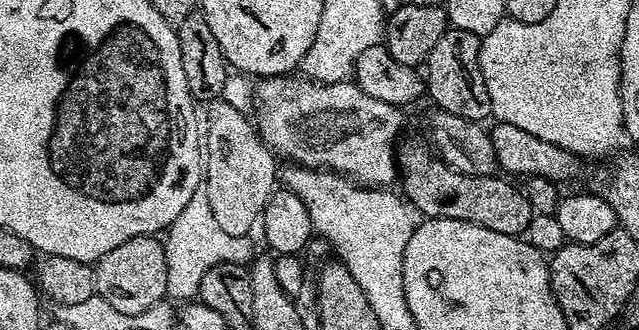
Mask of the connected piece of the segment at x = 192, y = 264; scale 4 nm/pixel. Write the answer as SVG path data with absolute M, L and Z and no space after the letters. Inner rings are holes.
M200 187L193 195L193 199L189 199L185 211L181 211L181 215L177 215L177 219L173 219L171 228L165 233L163 250L165 251L165 265L167 267L167 297L171 299L176 299L175 297L194 298L201 287L201 279L205 279L205 271L209 271L209 267L217 267L221 263L247 265L253 257L251 240L250 236L228 235L222 229L217 223L217 219L213 219L213 207L209 207L209 195L206 188Z

